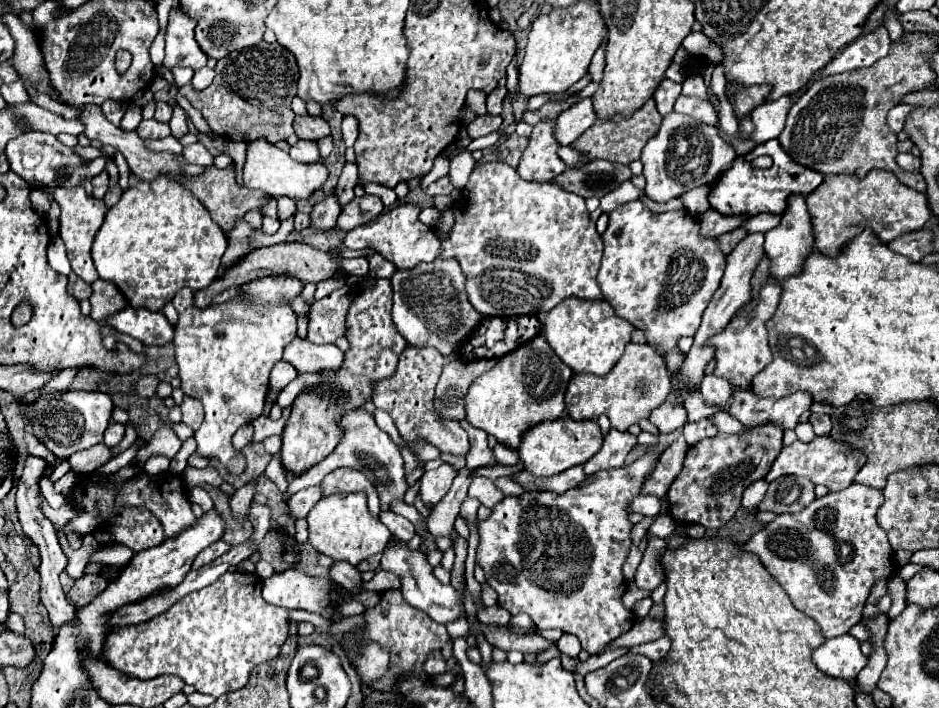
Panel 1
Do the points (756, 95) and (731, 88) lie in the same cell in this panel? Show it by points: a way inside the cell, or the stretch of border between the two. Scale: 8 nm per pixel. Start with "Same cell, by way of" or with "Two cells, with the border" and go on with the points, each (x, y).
Same cell, by way of (744, 91)

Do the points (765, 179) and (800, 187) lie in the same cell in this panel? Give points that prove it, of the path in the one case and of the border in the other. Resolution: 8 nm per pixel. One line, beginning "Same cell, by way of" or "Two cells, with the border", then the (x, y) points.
Same cell, by way of (783, 186)

